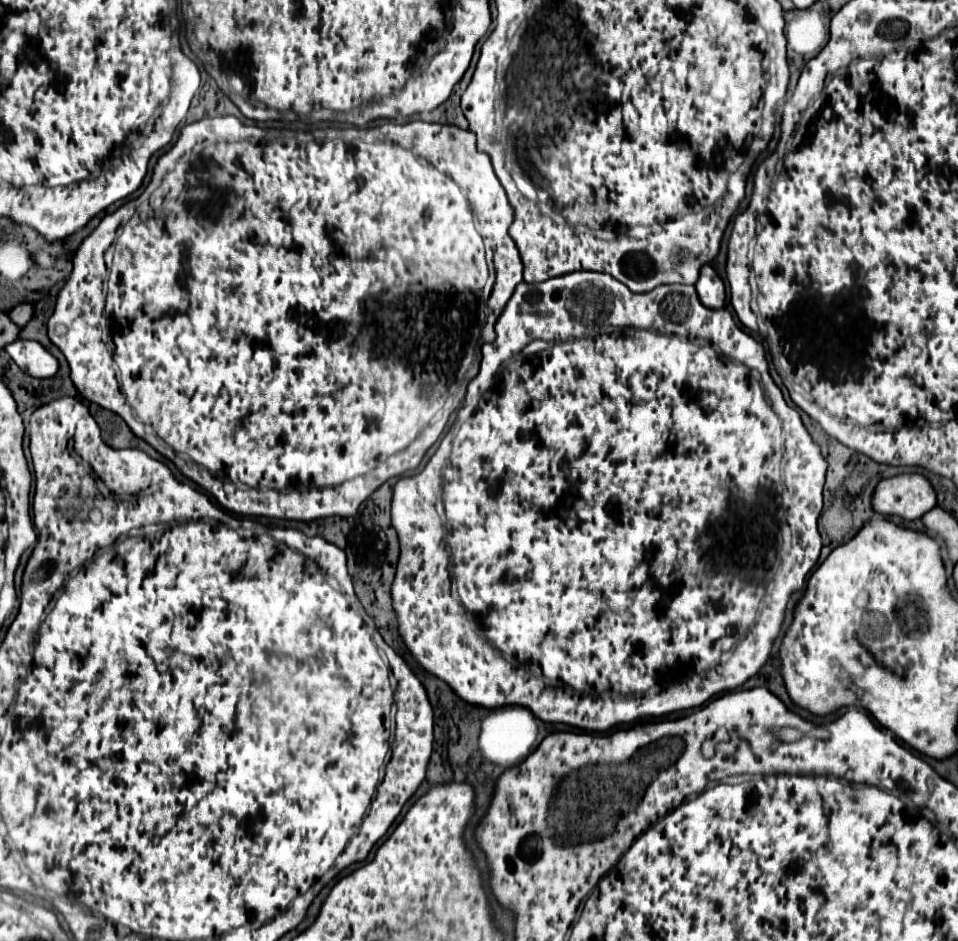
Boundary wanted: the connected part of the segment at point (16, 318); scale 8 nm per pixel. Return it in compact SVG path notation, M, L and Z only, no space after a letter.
M19 304L19 306L15 306L13 310L9 310L9 318L11 318L17 326L25 326L25 324L29 322L31 314L33 314L33 306L31 306L31 304Z

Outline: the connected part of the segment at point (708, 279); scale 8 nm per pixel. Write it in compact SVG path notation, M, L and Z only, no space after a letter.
M705 264L701 268L701 274L699 274L695 288L697 288L697 294L699 294L699 298L705 306L723 308L723 304L725 304L725 284L709 264Z

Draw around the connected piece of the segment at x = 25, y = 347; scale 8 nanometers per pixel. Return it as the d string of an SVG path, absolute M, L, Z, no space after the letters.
M15 340L5 346L5 352L13 358L13 362L33 378L51 378L59 364L57 360L35 340Z

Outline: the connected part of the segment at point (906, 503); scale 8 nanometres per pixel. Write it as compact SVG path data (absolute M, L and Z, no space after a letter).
M921 474L893 476L877 484L871 508L883 516L917 520L935 508L935 490Z

